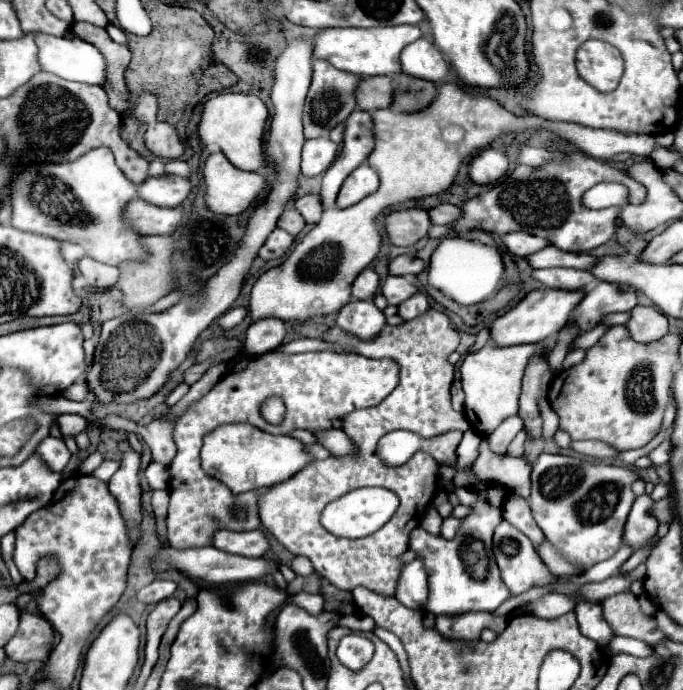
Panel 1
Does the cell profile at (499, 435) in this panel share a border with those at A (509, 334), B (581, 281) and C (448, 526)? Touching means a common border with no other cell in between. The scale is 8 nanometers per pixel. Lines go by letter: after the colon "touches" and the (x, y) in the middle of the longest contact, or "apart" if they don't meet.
A: apart
B: apart
C: apart

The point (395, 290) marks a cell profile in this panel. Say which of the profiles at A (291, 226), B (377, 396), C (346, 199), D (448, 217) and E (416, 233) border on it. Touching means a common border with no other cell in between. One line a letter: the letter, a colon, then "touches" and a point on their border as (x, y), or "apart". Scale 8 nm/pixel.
A: apart
B: apart
C: apart
D: apart
E: apart

